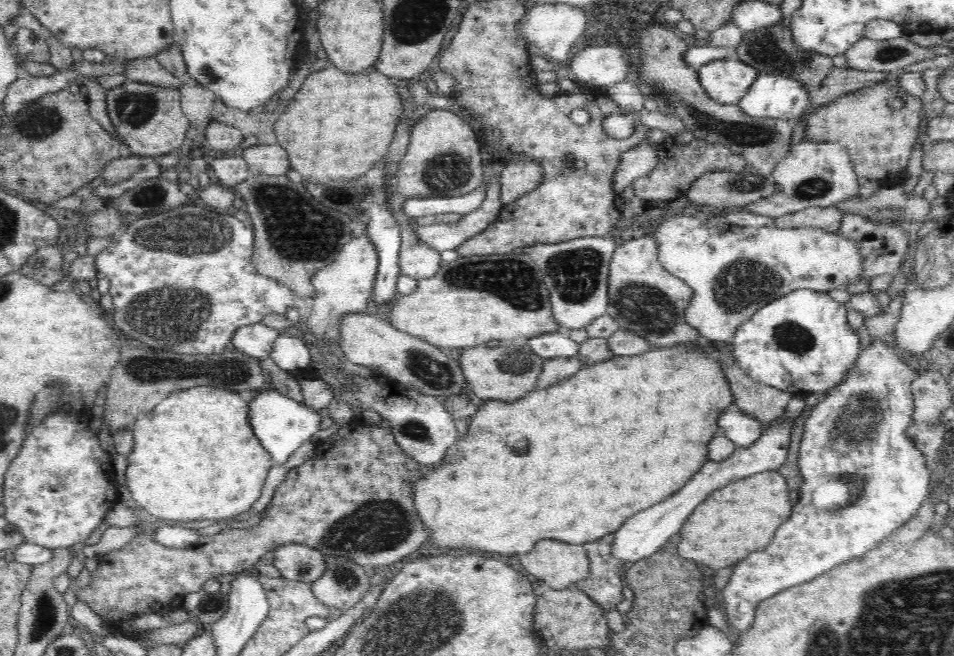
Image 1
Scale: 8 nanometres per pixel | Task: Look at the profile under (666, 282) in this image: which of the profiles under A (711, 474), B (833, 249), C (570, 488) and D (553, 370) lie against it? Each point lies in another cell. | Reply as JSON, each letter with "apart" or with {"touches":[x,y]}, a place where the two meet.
{"A":"apart","B":{"touches":[677,277]},"C":{"touches":[670,346]},"D":"apart"}

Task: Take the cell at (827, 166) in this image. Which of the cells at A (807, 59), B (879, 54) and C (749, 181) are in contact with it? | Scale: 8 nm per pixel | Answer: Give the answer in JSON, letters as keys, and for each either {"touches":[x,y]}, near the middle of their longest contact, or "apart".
{"A":"apart","B":"apart","C":{"touches":[766,195]}}

